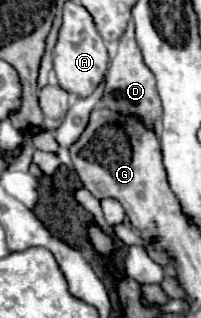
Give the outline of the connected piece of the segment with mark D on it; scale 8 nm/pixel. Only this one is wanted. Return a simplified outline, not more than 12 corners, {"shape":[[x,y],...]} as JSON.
{"shape":[[130,22],[104,86],[106,108],[154,124],[156,80]]}

